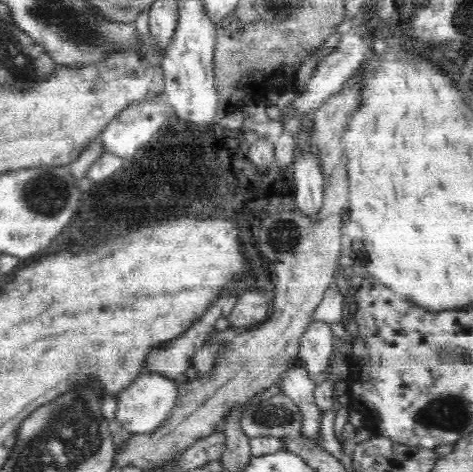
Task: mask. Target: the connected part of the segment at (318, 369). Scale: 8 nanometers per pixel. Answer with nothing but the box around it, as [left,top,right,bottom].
[298,321,334,379]

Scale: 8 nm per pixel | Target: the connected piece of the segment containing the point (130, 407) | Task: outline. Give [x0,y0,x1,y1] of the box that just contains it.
[115,371,179,433]

